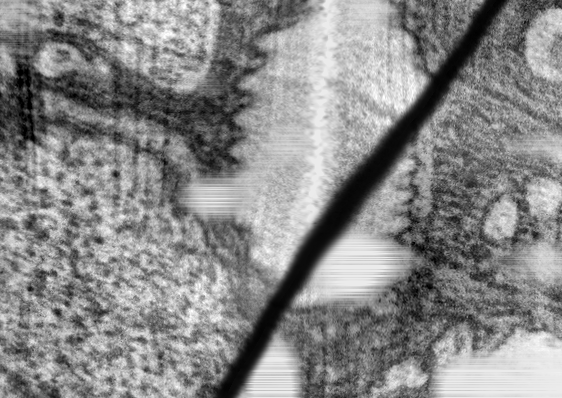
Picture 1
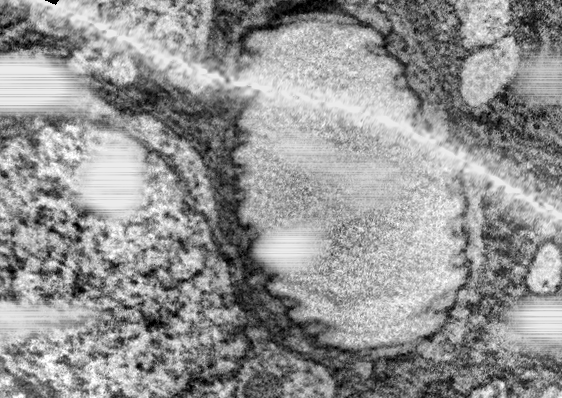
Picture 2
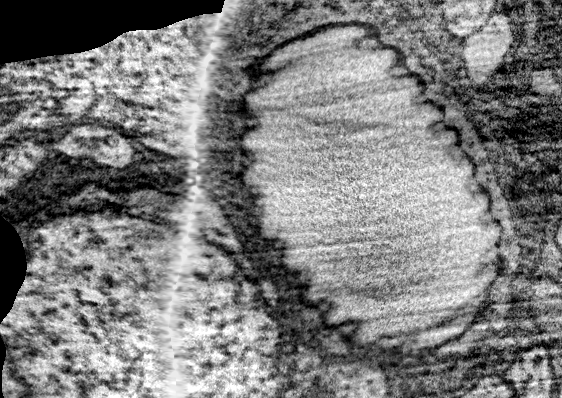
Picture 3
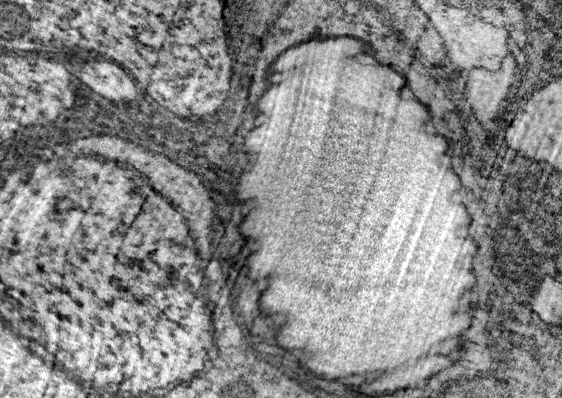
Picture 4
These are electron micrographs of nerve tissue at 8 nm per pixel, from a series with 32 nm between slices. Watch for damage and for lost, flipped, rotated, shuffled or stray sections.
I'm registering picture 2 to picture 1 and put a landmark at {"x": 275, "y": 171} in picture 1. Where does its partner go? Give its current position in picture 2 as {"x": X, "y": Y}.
{"x": 273, "y": 169}

